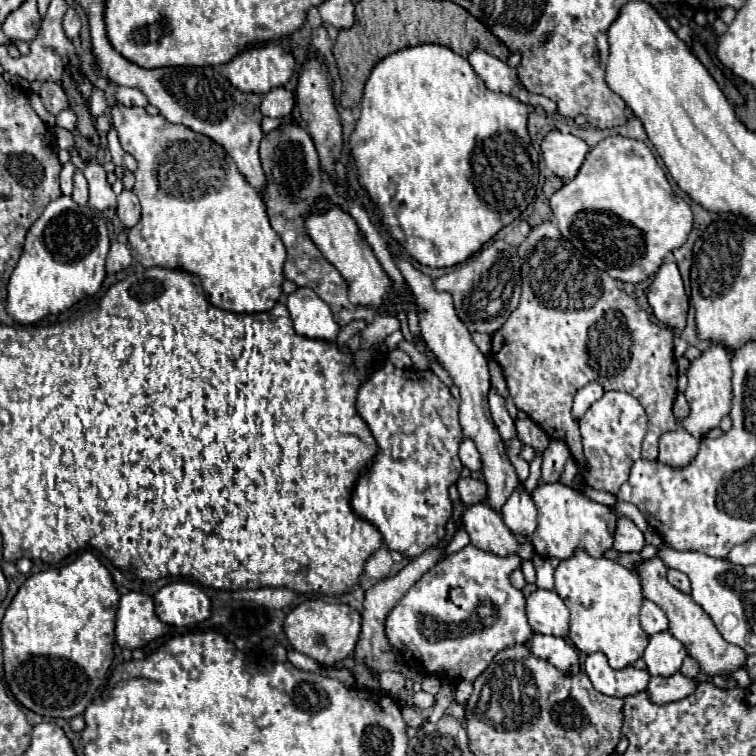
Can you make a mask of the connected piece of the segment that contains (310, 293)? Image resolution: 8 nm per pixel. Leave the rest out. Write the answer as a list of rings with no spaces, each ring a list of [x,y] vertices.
[[[297,287],[295,293],[287,297],[287,309],[299,335],[325,341],[337,339],[339,325],[327,303],[311,287]]]

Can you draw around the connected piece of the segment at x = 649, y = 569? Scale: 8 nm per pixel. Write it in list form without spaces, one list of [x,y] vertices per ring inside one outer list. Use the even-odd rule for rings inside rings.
[[[655,557],[651,561],[643,561],[643,565],[639,567],[639,577],[641,577],[641,585],[643,585],[643,595],[645,599],[653,601],[655,605],[659,605],[665,613],[667,613],[667,619],[669,619],[669,633],[679,639],[689,657],[693,657],[701,671],[707,673],[707,675],[731,675],[735,671],[739,671],[745,661],[747,661],[747,653],[741,649],[741,647],[735,647],[731,643],[727,643],[721,633],[717,631],[715,623],[709,619],[709,615],[703,611],[703,607],[699,607],[691,595],[687,593],[681,593],[679,589],[675,589],[669,581],[667,581],[667,565]]]

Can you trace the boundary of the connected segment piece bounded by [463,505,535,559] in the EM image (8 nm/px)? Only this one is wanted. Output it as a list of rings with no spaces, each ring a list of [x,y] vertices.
[[[467,505],[463,511],[465,531],[471,545],[495,555],[521,555],[521,559],[533,559],[535,549],[531,543],[519,545],[513,533],[505,527],[503,519],[487,505]]]

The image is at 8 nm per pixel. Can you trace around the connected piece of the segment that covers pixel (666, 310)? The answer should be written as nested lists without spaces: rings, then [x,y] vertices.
[[[665,261],[659,267],[653,283],[647,289],[647,299],[655,317],[661,323],[665,323],[677,333],[683,331],[689,309],[689,297],[685,295],[677,263]]]

